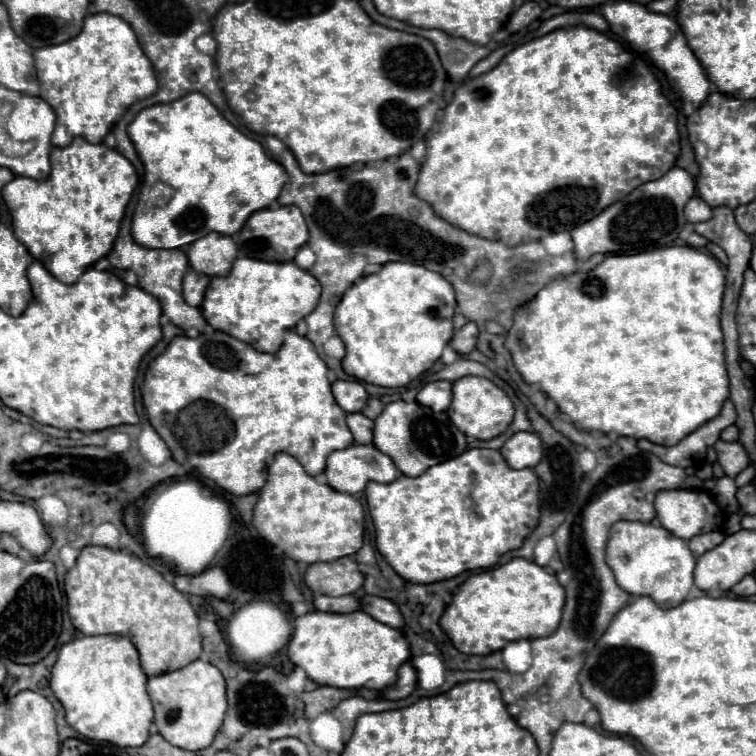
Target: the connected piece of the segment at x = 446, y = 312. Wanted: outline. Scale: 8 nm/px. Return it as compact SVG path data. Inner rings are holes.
M387 262L379 272L355 282L335 308L335 332L347 350L341 360L343 370L349 376L375 386L397 388L409 384L421 372L429 370L449 344L453 336L453 314L455 290L441 274L431 272L421 264Z

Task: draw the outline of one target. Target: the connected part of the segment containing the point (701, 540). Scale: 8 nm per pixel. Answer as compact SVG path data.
M709 532L709 534L699 534L699 536L693 536L689 540L689 550L693 552L693 556L701 556L705 554L707 550L715 548L717 544L721 544L725 540L725 534L723 532Z

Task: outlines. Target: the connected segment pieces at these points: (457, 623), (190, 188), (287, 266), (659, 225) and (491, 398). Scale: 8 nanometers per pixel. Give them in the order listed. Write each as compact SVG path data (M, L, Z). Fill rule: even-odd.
M513 558L503 566L469 576L445 608L439 626L459 652L491 654L513 640L553 634L559 626L563 604L565 590L557 582L555 574L545 572L545 568L531 560Z
M189 92L175 102L143 108L127 126L127 134L145 166L145 180L131 226L133 240L143 248L181 248L209 232L231 236L241 230L253 212L269 208L269 204L277 200L287 180L285 168L271 160L259 142L247 138L235 126L231 126L201 92ZM159 184L167 184L171 188L169 200L165 194L153 192ZM239 212L243 212L241 222L237 218Z
M241 256L233 262L229 276L211 278L211 284L205 292L205 300L201 304L201 312L203 312L203 318L215 330L221 330L241 342L247 342L259 352L277 352L283 342L283 334L289 328L293 328L299 320L303 320L307 314L313 312L313 308L317 306L319 294L321 294L321 286L317 278L311 276L307 270L301 270L295 262L277 264L277 262L265 262L265 260Z
M673 166L665 176L645 182L627 194L623 200L611 204L593 220L571 230L577 258L585 260L597 252L603 254L637 254L653 248L669 246L679 230L685 226L683 206L695 194L695 180L689 172Z
M463 376L453 382L453 400L447 414L453 420L453 424L461 428L463 434L473 436L477 440L491 440L501 432L505 432L505 428L513 420L513 412L515 408L509 396L491 380L479 376Z

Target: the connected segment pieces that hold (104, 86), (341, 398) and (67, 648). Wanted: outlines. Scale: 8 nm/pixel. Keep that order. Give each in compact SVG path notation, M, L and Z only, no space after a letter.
M105 12L89 14L85 18L83 30L75 38L55 44L55 46L37 48L33 50L33 58L35 58L35 68L37 68L37 80L41 84L39 96L55 110L55 116L57 116L55 132L51 138L53 146L65 146L75 136L81 136L89 140L91 144L101 144L105 134L113 128L113 124L125 114L125 110L133 102L143 100L155 94L157 90L153 66L149 58L143 54L133 28L125 20L113 14L105 14Z
M337 380L333 398L345 412L361 412L367 402L367 390L357 380Z
M77 636L63 644L57 652L57 662L51 670L51 690L55 698L65 708L67 724L81 736L95 742L111 742L115 746L141 746L149 738L149 728L153 722L151 700L145 690L147 676L139 666L139 654L127 636Z

